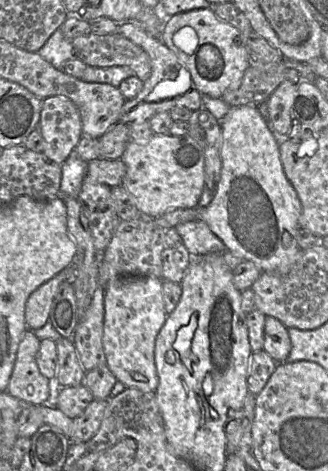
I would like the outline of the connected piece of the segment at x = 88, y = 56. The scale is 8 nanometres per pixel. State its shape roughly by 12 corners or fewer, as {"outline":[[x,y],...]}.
{"outline":[[120,33],[72,39],[87,66],[127,66],[145,81],[147,53]]}

